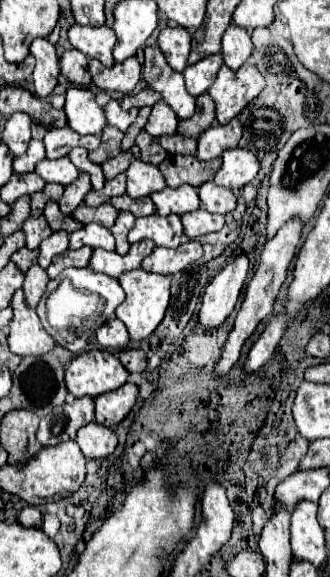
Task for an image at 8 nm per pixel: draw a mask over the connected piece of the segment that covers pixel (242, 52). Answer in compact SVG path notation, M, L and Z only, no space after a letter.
M230 25L222 37L224 65L228 65L230 69L240 69L250 57L250 53L252 53L252 41L248 29Z

